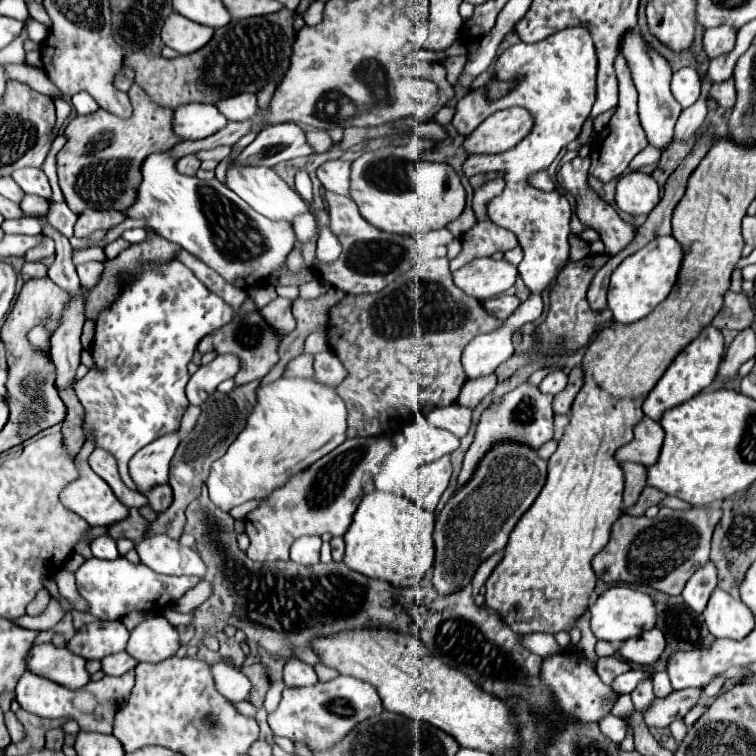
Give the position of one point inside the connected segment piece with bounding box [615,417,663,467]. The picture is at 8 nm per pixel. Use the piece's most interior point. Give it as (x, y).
(645, 447)

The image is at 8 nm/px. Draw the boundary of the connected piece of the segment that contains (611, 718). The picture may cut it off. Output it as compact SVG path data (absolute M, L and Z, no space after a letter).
M605 715L599 719L599 727L603 733L607 733L615 743L621 743L627 735L627 727L625 727L625 721L621 717L615 717L615 715Z

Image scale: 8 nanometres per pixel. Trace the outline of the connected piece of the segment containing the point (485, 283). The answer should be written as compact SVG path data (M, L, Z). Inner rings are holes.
M491 257L475 259L453 273L455 285L479 301L487 301L499 293L505 293L509 287L513 287L515 279L517 267L505 259L495 261Z

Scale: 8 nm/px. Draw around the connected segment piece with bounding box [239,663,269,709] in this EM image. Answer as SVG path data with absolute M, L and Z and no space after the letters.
M251 665L247 669L239 669L245 677L249 677L251 681L251 695L249 695L249 703L253 703L257 709L263 707L263 699L265 699L265 693L269 689L269 675L265 671L263 665Z

